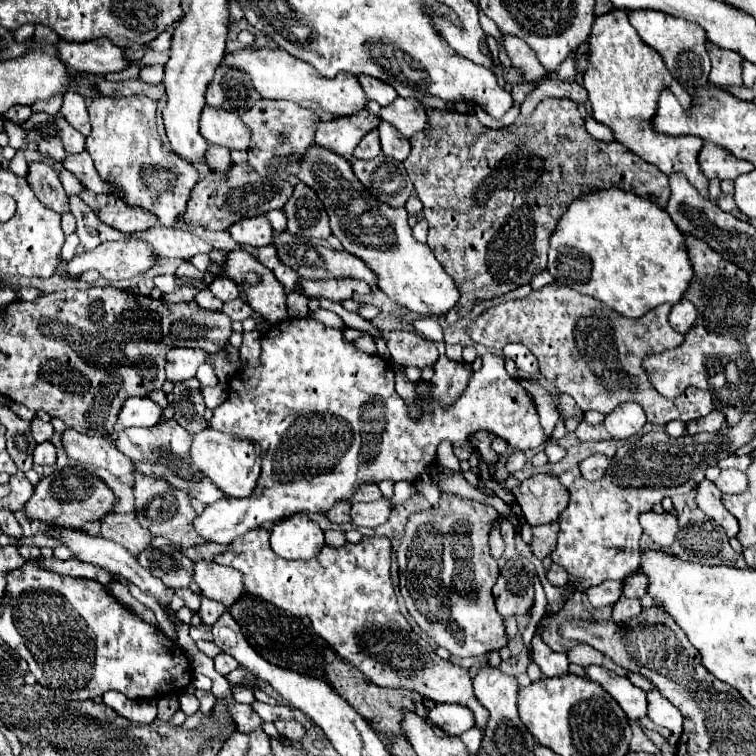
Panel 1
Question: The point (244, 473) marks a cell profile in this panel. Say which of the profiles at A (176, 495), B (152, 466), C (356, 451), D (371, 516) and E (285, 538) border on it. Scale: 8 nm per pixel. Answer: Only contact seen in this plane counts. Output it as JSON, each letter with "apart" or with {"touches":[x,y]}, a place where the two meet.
{"A":"apart","B":{"touches":[203,472]},"C":{"touches":[235,435]},"D":"apart","E":"apart"}

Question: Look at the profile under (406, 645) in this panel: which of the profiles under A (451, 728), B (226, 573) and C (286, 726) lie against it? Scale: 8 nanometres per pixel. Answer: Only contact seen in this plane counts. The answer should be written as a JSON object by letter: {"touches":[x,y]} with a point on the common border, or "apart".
{"A":{"touches":[461,705]},"B":{"touches":[235,569]},"C":"apart"}

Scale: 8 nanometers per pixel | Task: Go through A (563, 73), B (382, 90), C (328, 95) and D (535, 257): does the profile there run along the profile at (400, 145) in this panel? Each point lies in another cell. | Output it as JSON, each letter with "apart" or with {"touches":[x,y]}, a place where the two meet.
{"A":"apart","B":"apart","C":"apart","D":{"touches":[410,150]}}

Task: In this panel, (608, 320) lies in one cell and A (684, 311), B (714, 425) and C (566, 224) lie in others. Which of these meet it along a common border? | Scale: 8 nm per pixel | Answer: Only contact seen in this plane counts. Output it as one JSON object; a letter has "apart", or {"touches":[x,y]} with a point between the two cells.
{"A":{"touches":[671,325]},"B":{"touches":[701,417]},"C":{"touches":[608,305]}}

